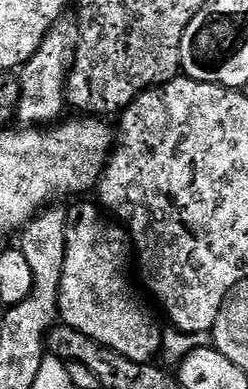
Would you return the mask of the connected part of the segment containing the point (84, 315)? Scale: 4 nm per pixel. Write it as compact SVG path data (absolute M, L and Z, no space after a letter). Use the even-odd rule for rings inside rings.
M85 200L74 201L77 203L68 207L67 258L59 288L60 321L83 332L83 336L91 336L91 340L99 340L99 344L127 356L127 360L153 362L162 353L163 330L141 307L129 283L131 239L128 229L116 221L101 218L100 205L92 206L81 201Z

